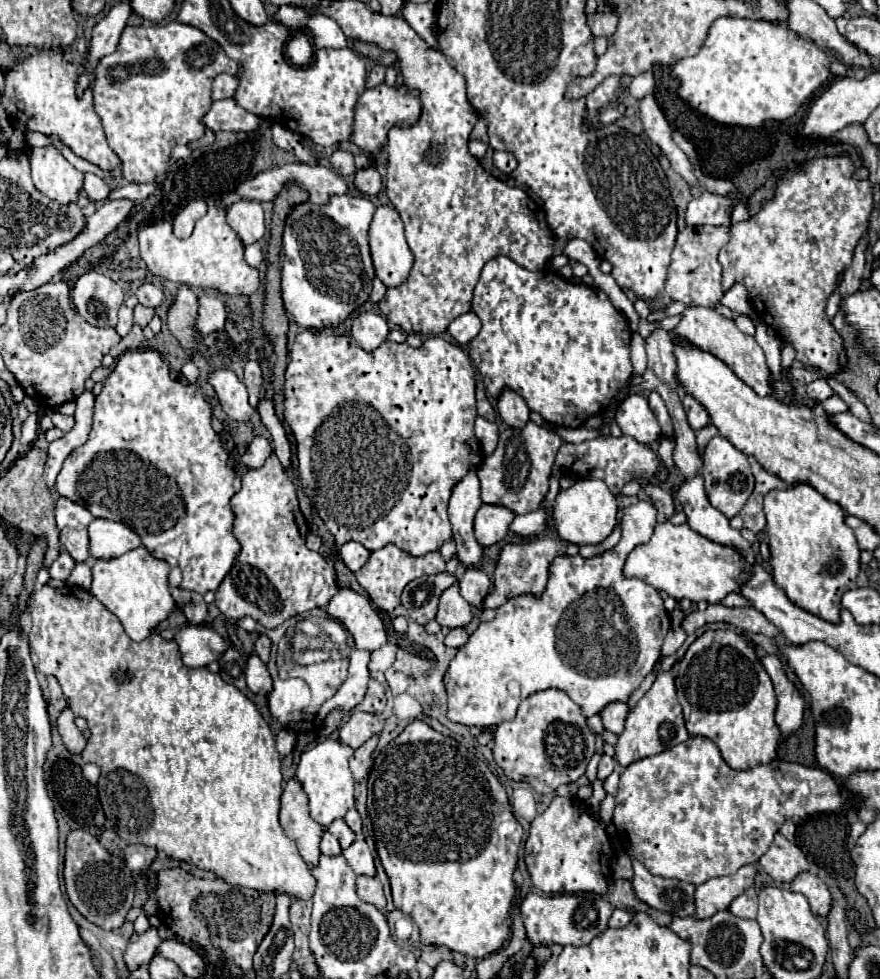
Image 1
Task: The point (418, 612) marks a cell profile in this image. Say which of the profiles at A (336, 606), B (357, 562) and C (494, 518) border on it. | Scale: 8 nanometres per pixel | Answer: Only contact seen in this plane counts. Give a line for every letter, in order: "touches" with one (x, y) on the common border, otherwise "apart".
A: apart
B: apart
C: apart

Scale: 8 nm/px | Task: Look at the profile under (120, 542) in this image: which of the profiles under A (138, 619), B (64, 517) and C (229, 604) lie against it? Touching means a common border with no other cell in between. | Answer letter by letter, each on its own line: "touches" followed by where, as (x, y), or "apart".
A: touches (117, 556)
B: touches (88, 538)
C: apart

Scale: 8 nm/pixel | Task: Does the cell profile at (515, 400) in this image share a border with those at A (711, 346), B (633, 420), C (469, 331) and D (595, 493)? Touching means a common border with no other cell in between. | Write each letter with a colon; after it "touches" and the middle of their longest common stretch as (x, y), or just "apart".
A: apart
B: apart
C: apart
D: apart

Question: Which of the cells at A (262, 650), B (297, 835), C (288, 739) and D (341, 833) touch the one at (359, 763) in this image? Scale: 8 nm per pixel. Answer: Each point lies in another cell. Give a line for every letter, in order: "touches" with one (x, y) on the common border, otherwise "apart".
A: apart
B: apart
C: apart
D: apart

